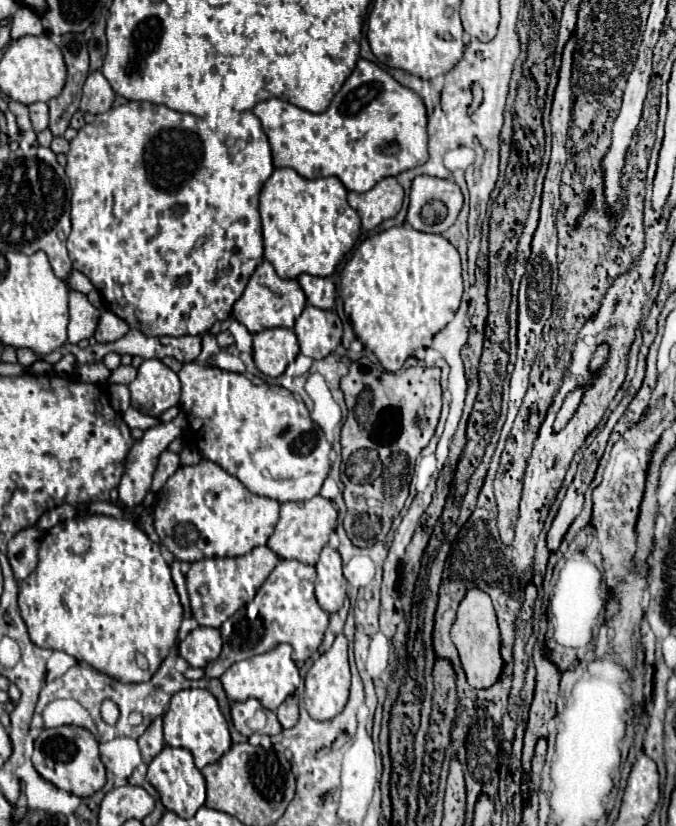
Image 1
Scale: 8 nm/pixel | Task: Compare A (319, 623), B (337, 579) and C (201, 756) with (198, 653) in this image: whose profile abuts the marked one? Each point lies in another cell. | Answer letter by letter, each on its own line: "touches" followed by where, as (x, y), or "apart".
A: touches (221, 649)
B: apart
C: apart

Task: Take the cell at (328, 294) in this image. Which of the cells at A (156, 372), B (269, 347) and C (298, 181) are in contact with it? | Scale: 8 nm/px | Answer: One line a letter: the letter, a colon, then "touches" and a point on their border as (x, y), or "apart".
A: apart
B: apart
C: touches (314, 275)

